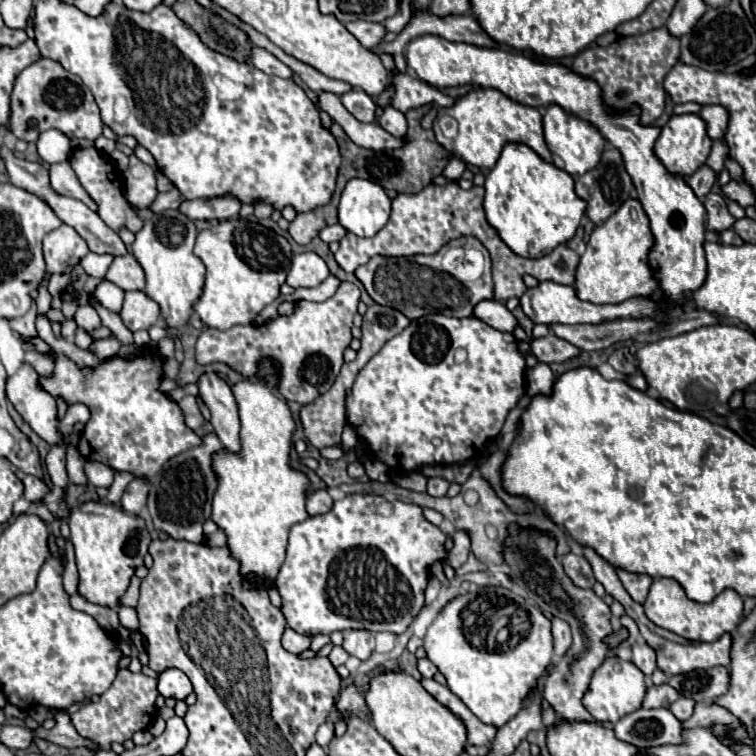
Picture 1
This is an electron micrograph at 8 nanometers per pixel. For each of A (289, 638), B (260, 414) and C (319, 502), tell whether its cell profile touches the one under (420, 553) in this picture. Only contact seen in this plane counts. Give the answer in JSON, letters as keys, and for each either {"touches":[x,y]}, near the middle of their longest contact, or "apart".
{"A":{"touches":[298,631]},"B":{"touches":[286,546]},"C":{"touches":[323,513]}}

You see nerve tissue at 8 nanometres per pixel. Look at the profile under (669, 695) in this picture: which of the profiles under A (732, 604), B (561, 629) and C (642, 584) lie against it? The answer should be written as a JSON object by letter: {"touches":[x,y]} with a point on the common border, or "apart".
{"A":"apart","B":"apart","C":"apart"}

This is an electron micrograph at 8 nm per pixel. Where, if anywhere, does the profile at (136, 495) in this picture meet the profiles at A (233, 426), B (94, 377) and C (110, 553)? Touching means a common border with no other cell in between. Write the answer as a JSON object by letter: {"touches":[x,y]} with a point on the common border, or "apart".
{"A":"apart","B":{"touches":[142,476]},"C":{"touches":[127,511]}}

